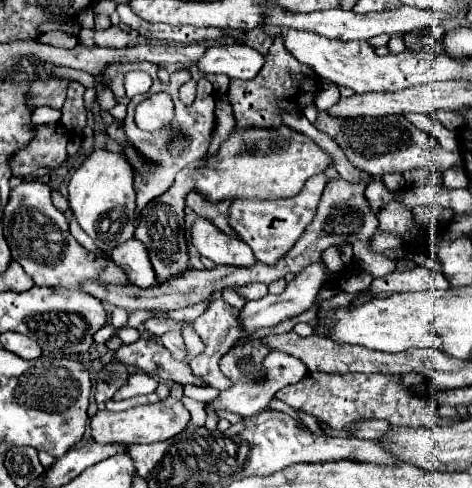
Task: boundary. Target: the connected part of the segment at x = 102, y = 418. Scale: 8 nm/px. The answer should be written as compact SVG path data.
M169 396L165 400L159 400L157 404L137 406L125 412L109 412L109 410L97 412L91 418L91 436L99 444L151 444L183 432L187 424L189 424L187 408L179 400Z

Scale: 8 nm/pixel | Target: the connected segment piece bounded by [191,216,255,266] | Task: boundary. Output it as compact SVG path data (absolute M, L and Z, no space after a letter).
M195 218L191 228L191 242L201 256L207 256L215 264L251 266L255 262L255 256L245 242L223 234L207 218Z

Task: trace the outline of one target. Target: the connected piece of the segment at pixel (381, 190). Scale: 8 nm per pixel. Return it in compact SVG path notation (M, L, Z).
M373 178L373 180L369 182L367 190L365 190L365 196L367 196L369 206L371 206L373 212L377 212L379 206L383 206L383 202L389 202L389 200L391 200L391 194L393 194L393 192L391 192L391 190L383 184L383 180L379 180L379 178Z

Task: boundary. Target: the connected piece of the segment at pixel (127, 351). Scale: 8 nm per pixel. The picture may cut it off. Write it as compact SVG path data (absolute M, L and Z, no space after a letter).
M139 338L135 344L123 344L117 352L115 352L119 362L125 364L133 364L141 370L145 370L151 376L159 376L161 380L173 380L179 384L197 384L197 386L207 386L203 380L195 378L191 374L189 364L177 362L167 350L165 346L153 342L153 340L145 340Z

